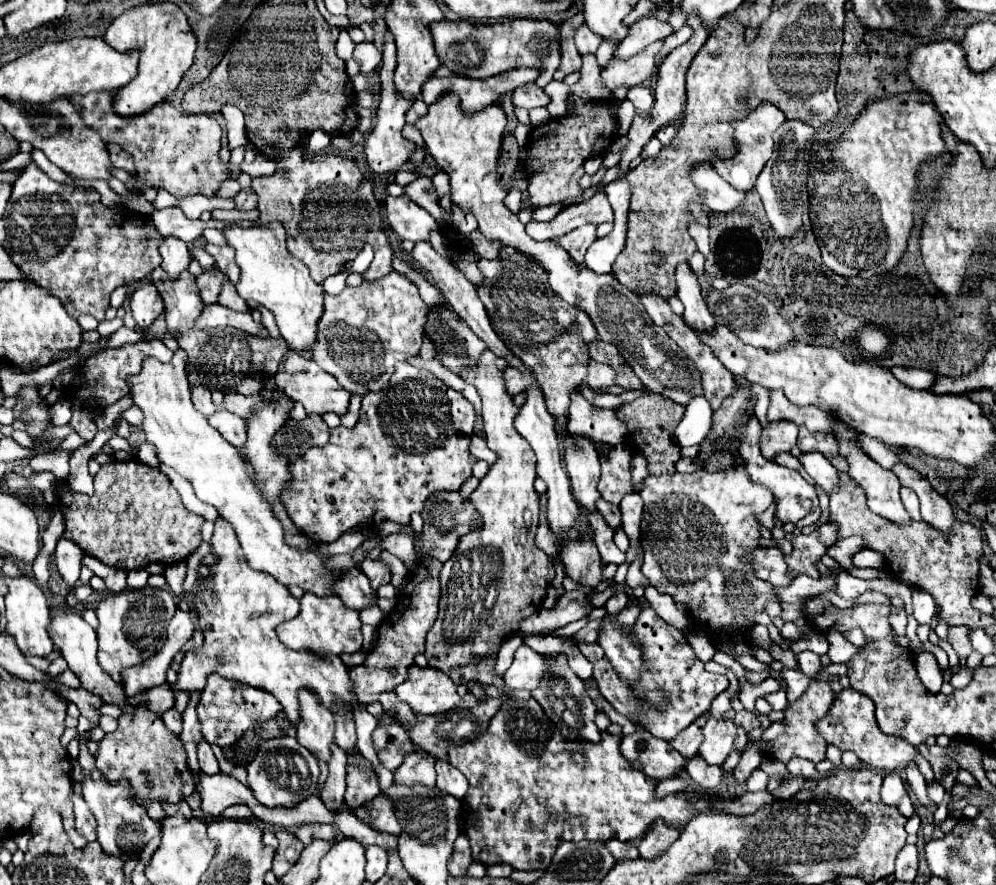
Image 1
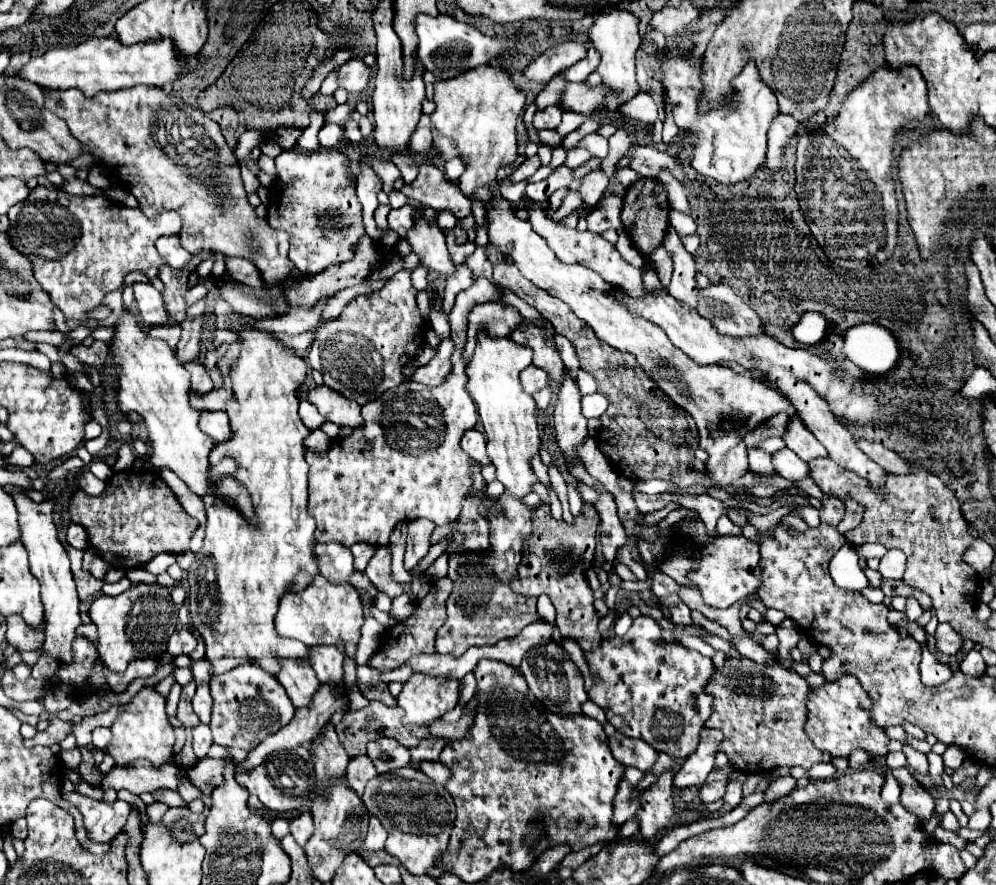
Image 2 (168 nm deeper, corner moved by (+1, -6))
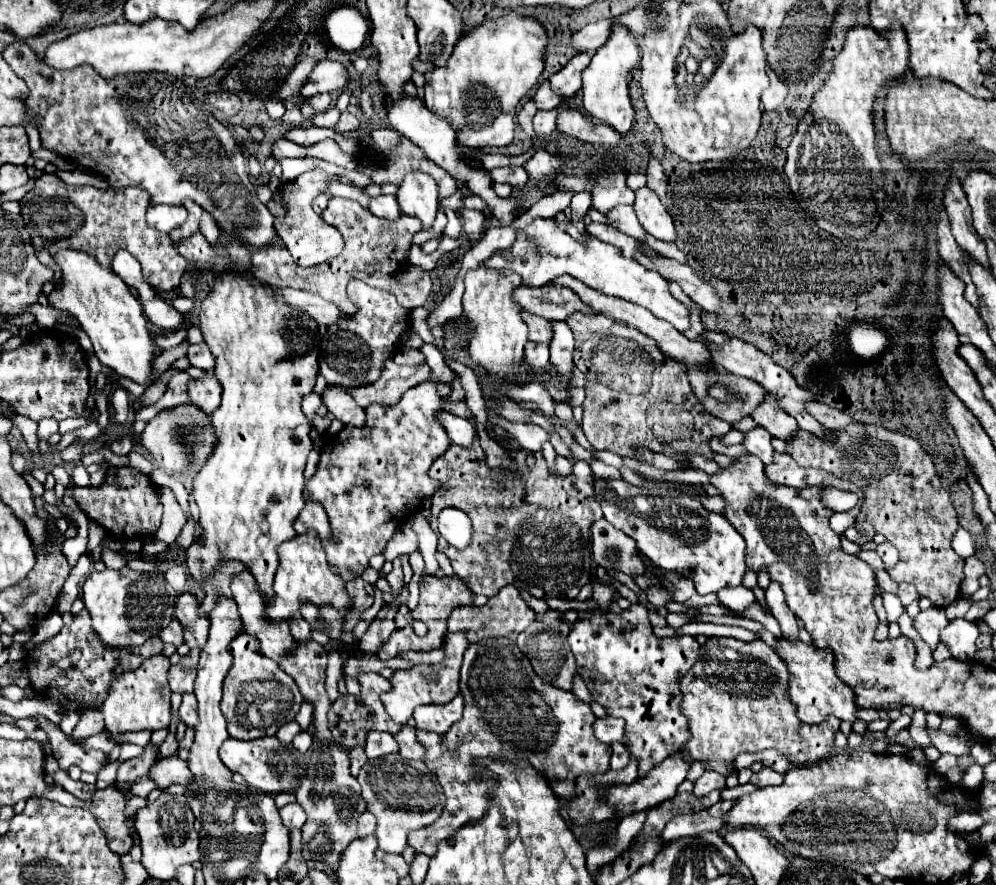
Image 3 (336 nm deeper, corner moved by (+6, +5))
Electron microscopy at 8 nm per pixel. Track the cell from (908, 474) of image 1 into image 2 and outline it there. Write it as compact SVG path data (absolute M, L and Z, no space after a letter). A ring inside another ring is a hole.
M857 439L857 443L861 445L861 449L865 449L865 453L869 453L869 457L881 465L887 473L891 475L907 475L909 473L909 463L903 461L895 451L885 449L881 443L869 443L863 439Z

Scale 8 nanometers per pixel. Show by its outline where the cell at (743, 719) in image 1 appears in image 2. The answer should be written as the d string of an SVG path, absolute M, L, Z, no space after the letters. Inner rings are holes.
M741 657L725 661L723 671L715 671L709 679L709 693L713 693L713 713L707 727L721 729L725 739L721 749L729 755L729 763L743 773L771 771L777 767L749 767L749 765L785 765L811 769L817 763L829 763L831 757L815 749L813 741L805 735L803 723L807 719L809 683L781 665L765 667ZM741 761L741 765L737 765Z

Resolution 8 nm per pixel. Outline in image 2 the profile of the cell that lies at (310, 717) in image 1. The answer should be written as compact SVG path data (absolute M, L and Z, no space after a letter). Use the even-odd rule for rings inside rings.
M285 661L285 669L281 671L279 683L285 687L289 699L295 709L309 707L313 703L313 695L319 689L319 679L311 665L293 665L293 661Z

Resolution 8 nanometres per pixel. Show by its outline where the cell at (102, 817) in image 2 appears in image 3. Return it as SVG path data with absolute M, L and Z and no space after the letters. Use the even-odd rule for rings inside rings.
M56 770L54 774L52 774L54 778L60 778L58 780L58 784L62 784L68 792L72 792L74 796L78 796L78 798L84 798L84 800L88 800L88 798L92 798L92 794L94 794L94 786L90 784L84 784L84 782L74 782L74 780L70 780L70 776L68 776L68 772L64 772L64 770Z

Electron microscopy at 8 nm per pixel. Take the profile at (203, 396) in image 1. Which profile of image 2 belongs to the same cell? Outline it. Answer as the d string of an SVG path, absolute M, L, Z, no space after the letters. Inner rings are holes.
M185 363L185 369L189 369L191 373L191 389L195 393L209 393L213 389L213 383L209 379L209 373L205 371L205 367L201 363Z

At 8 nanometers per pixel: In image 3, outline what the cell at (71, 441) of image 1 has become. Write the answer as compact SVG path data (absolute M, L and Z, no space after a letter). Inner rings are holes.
M58 250L52 258L62 272L62 286L48 294L48 306L66 310L78 318L104 366L148 386L146 378L150 376L152 360L156 358L156 344L146 328L142 306L130 294L130 288L110 268L100 266L96 258L84 250Z

